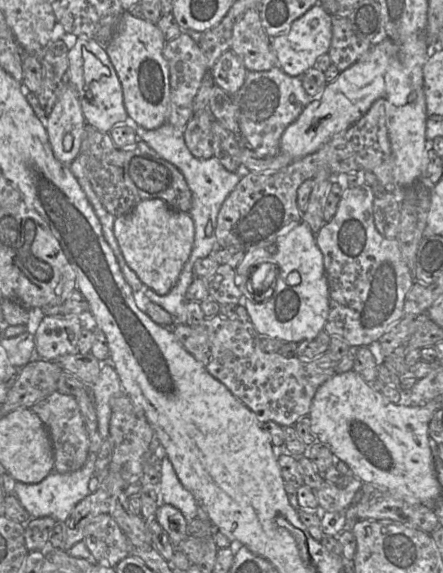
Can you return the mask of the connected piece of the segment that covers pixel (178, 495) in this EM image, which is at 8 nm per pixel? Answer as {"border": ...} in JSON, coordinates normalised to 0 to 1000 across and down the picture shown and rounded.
{"border":[[[350,757],[339,785],[363,803],[363,878],[400,887],[418,902],[420,911],[445,904],[445,874],[436,862],[409,845],[370,778]]]}

